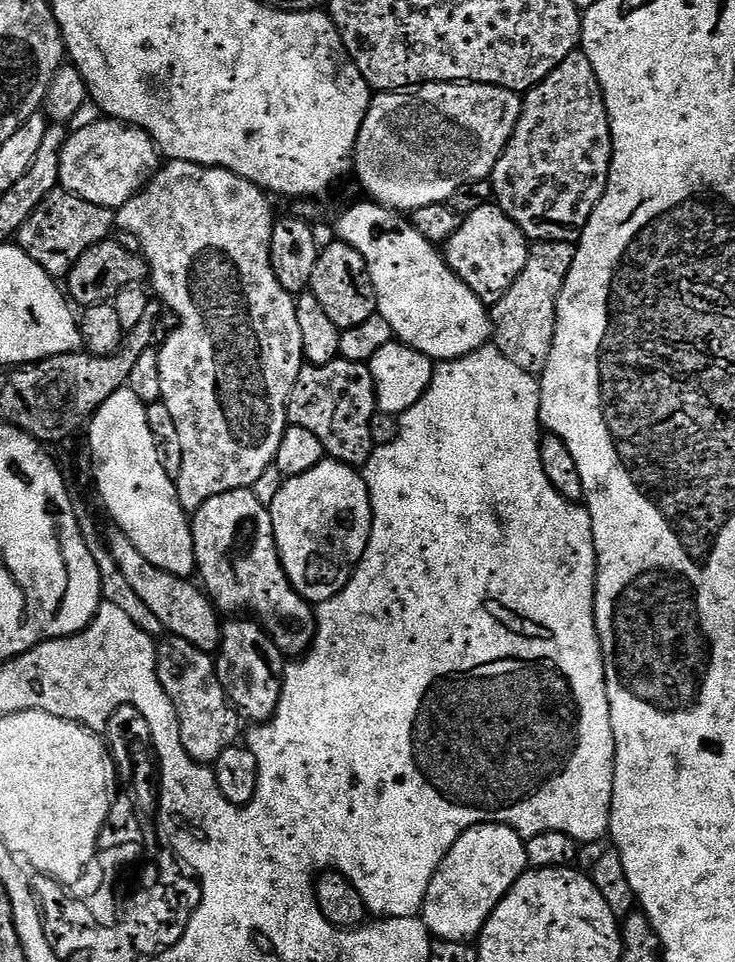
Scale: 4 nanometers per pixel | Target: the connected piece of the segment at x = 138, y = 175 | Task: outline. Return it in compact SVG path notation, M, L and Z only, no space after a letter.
M111 118L99 119L76 133L73 131L63 143L58 184L64 191L73 192L86 202L115 210L156 175L162 156L154 141L142 129Z

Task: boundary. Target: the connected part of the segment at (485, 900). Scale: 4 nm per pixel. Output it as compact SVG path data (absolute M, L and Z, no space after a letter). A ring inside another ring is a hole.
M476 824L473 828L468 828L445 852L436 873L430 878L422 905L424 925L438 940L468 942L479 937L480 931L484 929L484 923L488 921L488 915L495 910L496 903L510 891L512 883L523 876L527 868L524 840L519 832L507 828L505 824Z

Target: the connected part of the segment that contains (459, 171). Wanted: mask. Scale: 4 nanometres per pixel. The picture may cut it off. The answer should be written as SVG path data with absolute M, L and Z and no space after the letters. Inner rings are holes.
M425 82L411 90L399 92L381 92L371 97L368 112L357 130L354 151L350 157L351 163L360 164L360 184L369 201L380 204L383 208L391 208L401 214L410 214L415 208L430 206L431 204L443 204L461 191L463 184L471 180L487 181L492 175L492 168L500 157L504 145L512 136L512 125L520 116L520 105L522 103L519 95L513 94L506 88L490 86L489 84L466 84L463 82Z

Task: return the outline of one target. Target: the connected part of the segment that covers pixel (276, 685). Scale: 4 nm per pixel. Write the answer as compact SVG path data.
M228 618L220 629L220 646L214 656L216 677L241 721L263 722L271 720L280 697L281 677L268 665L264 657L266 637L264 629L251 618Z

